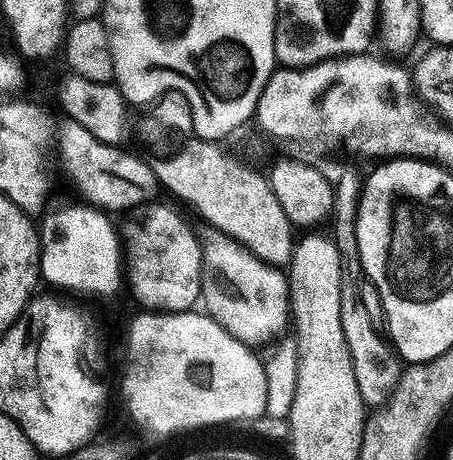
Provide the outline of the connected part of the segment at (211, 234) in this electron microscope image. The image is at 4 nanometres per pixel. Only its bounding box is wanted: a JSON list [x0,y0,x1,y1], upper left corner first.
[199,226,290,349]

